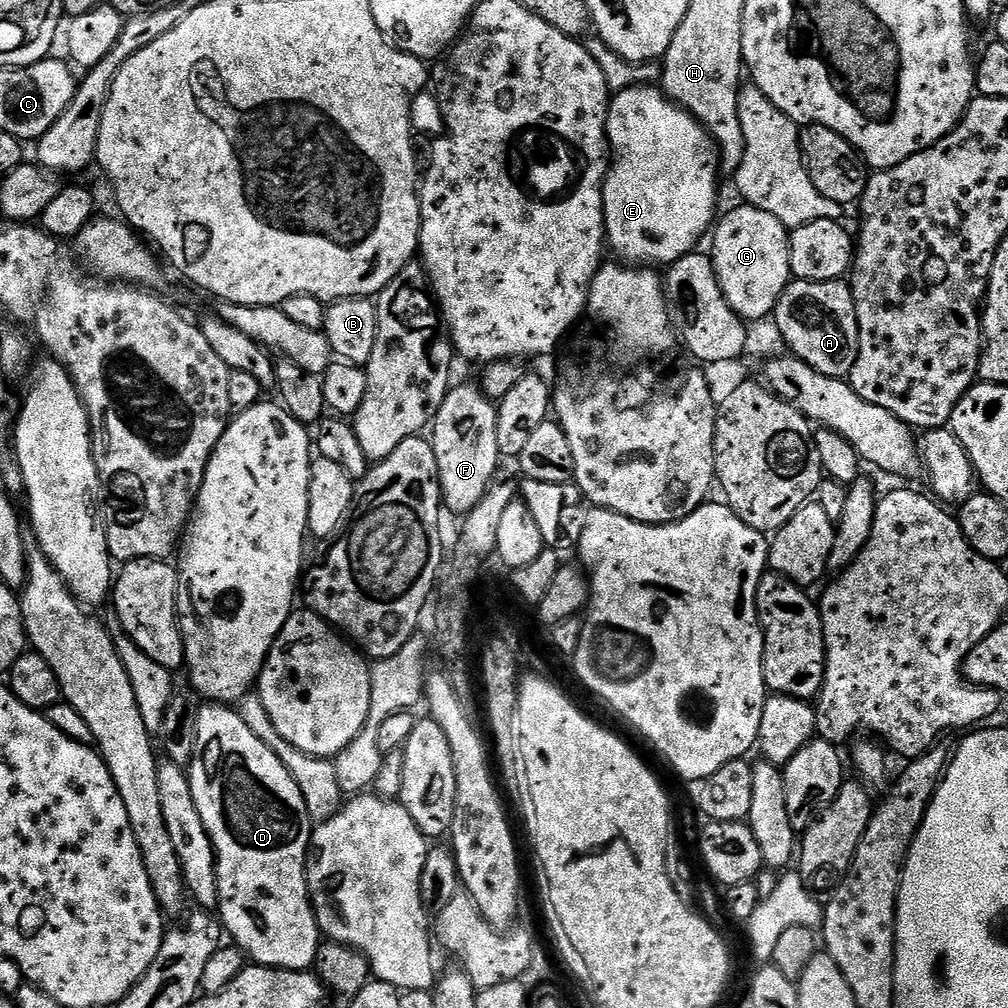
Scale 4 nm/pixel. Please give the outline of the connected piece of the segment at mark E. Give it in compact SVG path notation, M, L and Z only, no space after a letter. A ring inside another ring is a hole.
M641 86L627 88L611 97L608 142L610 163L604 178L604 230L607 247L616 255L613 257L632 266L667 266L697 251L696 243L709 235L718 216L718 148L708 129L676 101L668 99L659 87Z

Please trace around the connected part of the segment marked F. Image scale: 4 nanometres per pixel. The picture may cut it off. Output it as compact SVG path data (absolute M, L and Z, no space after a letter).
M475 383L460 384L449 387L448 397L442 402L435 420L430 425L430 439L434 458L438 458L438 474L440 475L440 494L445 509L467 514L478 505L486 490L496 477L496 469L501 467L502 457L498 450L498 418L497 405L489 400Z

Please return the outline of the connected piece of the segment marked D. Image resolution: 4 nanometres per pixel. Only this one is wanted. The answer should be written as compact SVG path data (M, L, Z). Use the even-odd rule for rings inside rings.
M215 702L205 703L198 709L195 752L187 774L190 778L190 786L194 790L194 803L198 805L198 814L202 814L202 822L206 822L206 830L216 851L218 898L220 899L218 919L230 940L232 936L231 943L239 948L253 965L262 968L285 968L291 972L311 969L316 963L316 955L322 943L322 933L320 923L316 920L316 909L312 907L312 894L308 891L308 854L312 847L314 825L306 810L306 801L302 799L302 790L298 790L298 782L290 778L290 770L282 766L278 756L251 731L233 707Z

